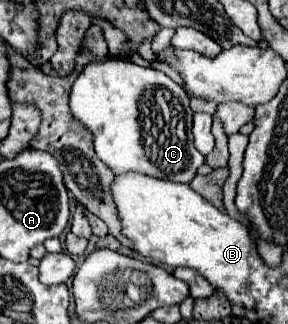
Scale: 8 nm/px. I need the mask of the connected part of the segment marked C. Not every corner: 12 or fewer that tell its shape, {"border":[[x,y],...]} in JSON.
{"border":[[130,60],[92,62],[70,112],[116,176],[190,184],[186,92]]}

